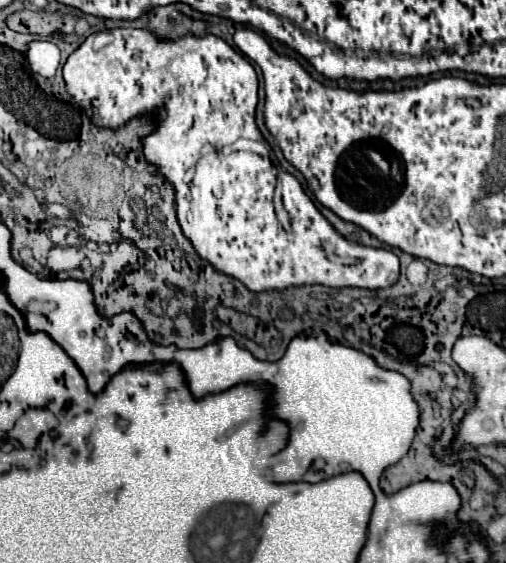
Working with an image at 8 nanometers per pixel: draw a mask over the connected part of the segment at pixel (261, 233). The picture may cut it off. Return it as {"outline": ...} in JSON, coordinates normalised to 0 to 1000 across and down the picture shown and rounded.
{"outline":[[[231,50],[219,57],[192,57],[180,60],[128,110],[125,117],[125,139],[132,149],[132,163],[156,181],[156,188],[172,199],[172,206],[204,227],[227,227],[227,224],[243,224],[243,217],[251,217],[255,210],[267,210],[275,202],[287,202],[291,195],[306,195],[306,188],[330,188],[330,202],[322,202],[322,217],[314,217],[306,238],[291,242],[283,249],[283,270],[291,274],[291,288],[306,291],[314,298],[314,309],[322,309],[342,330],[346,330],[346,345],[350,345],[350,387],[354,398],[362,405],[362,416],[377,426],[377,433],[385,437],[389,451],[417,465],[433,483],[453,487],[468,497],[476,497],[492,515],[500,519],[520,519],[520,515],[559,515],[571,508],[595,508],[595,504],[638,504],[638,508],[654,508],[654,512],[678,512],[678,508],[706,508],[706,512],[765,512],[773,504],[785,501],[789,494],[789,458],[773,448],[773,444],[757,444],[757,440],[729,440],[729,437],[709,437],[702,430],[682,426],[678,419],[670,419],[662,412],[662,405],[634,384],[634,377],[623,369],[623,362],[615,359],[615,352],[599,341],[595,327],[587,323],[583,313],[559,306],[555,309],[555,323],[559,323],[559,366],[575,387],[575,401],[579,412],[563,412],[559,401],[547,394],[543,377],[540,377],[540,337],[543,337],[543,323],[551,316],[551,298],[540,282],[540,270],[516,242],[516,234],[508,231],[504,220],[504,192],[510,185],[512,142],[504,121],[492,114],[492,107],[468,92],[464,85],[457,85],[445,71],[429,67],[429,64],[366,64],[354,75],[310,75],[302,67],[302,60],[291,60],[291,53],[259,53],[259,50]]]}

